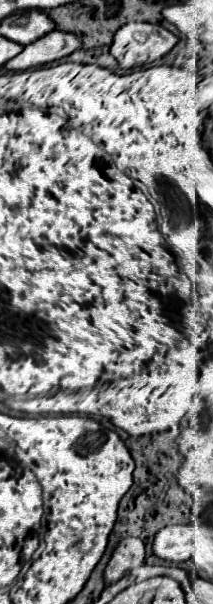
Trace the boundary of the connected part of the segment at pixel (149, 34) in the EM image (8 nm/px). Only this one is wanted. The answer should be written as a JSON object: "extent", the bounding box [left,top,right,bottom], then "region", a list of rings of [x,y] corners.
{"extent":[110,21,178,69],"region":[[[130,21],[116,31],[110,53],[124,69],[134,69],[164,57],[176,43],[178,37],[158,23]]]}

